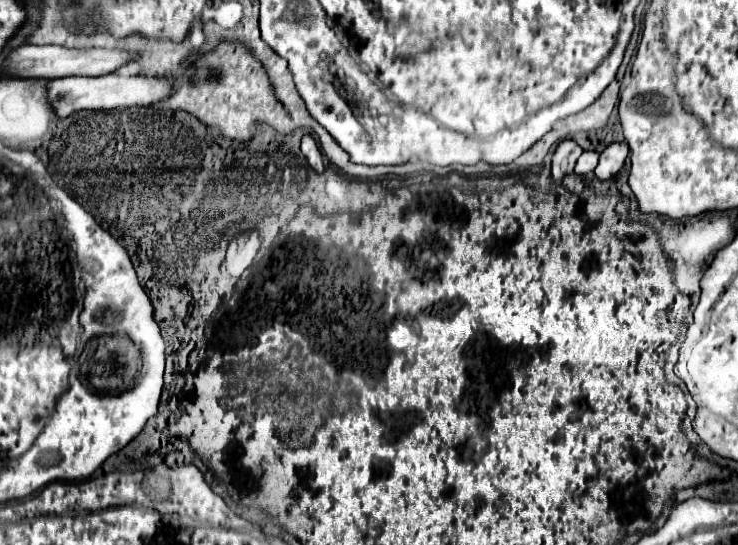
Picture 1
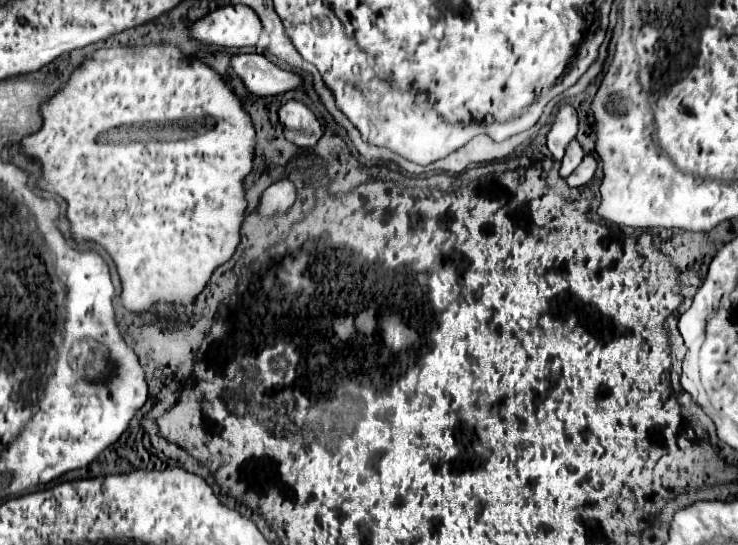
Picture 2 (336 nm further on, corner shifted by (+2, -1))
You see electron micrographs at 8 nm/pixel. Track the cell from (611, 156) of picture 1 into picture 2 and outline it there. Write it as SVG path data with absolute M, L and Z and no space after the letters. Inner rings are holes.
M585 156L583 162L567 176L567 184L569 184L571 188L583 186L583 184L587 184L587 182L593 178L595 170L597 170L597 160L595 160L593 156Z

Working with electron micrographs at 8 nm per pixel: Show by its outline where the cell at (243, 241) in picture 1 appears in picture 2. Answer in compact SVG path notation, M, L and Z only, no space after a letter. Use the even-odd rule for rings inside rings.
M279 180L261 198L261 216L283 214L295 202L295 184L291 180Z

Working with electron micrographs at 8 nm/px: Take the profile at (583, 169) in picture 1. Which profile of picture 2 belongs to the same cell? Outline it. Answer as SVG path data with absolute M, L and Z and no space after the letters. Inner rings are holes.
M571 140L571 142L569 142L569 148L565 148L565 156L563 156L563 160L561 160L559 176L561 176L561 178L567 178L567 176L581 164L583 156L585 156L585 152L581 150L579 142L577 142L577 140Z

